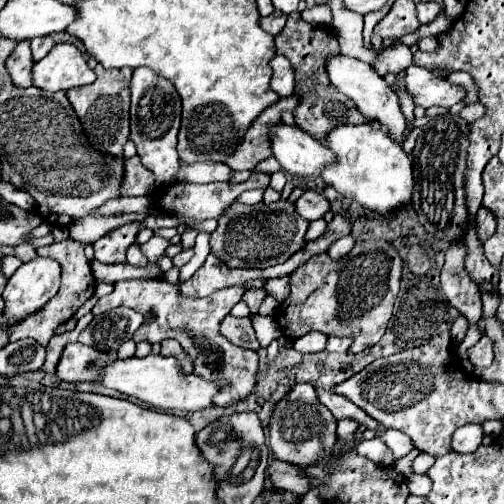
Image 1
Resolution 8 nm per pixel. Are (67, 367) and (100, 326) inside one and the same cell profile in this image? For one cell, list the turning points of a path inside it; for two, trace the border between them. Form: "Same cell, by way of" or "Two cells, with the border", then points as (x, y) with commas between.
Two cells, with the border (77, 341), (80, 341), (82, 344), (88, 346), (93, 346), (94, 348), (96, 348), (96, 350), (101, 350), (102, 352), (111, 353), (114, 355)

